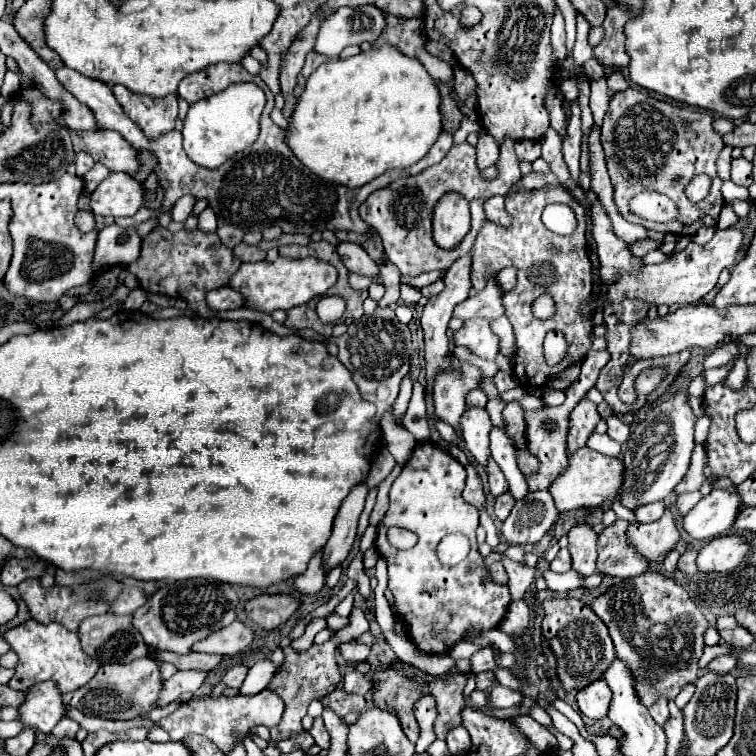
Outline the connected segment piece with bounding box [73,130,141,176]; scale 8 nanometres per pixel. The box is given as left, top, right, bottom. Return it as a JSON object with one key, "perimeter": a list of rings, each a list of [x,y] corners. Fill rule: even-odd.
{"perimeter":[[[97,130],[87,134],[73,132],[73,144],[79,150],[87,150],[95,162],[105,164],[109,170],[125,170],[127,174],[135,176],[141,168],[137,160],[139,152],[119,134],[113,130]]]}

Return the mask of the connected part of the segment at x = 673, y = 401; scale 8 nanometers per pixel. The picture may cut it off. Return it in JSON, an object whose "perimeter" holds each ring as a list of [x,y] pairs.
{"perimeter":[[[675,390],[671,398],[657,402],[633,424],[627,450],[623,452],[625,482],[621,490],[621,504],[625,508],[633,510],[637,504],[663,500],[681,482],[695,448],[695,422],[697,418],[689,406],[689,392]]]}

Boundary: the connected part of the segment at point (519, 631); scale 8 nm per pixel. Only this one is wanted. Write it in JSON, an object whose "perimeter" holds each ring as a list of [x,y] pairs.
{"perimeter":[[[525,598],[511,602],[507,616],[499,624],[499,628],[509,636],[523,636],[529,626],[529,616],[531,616],[531,610],[529,610],[529,604]]]}

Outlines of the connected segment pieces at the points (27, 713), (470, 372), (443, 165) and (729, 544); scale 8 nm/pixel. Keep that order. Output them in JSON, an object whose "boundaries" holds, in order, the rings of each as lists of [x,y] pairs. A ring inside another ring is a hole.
{"boundaries":[[[[55,682],[35,684],[27,692],[25,704],[19,708],[21,722],[25,726],[37,728],[41,732],[51,732],[59,720],[67,716],[67,706],[63,702],[63,694]]],[[[451,358],[451,370],[435,380],[433,388],[435,416],[441,422],[453,426],[455,430],[461,430],[461,418],[465,412],[465,394],[471,388],[479,386],[479,378],[481,374],[477,368],[471,368],[469,364]],[[459,370],[463,370],[461,376]]],[[[505,140],[505,144],[501,144],[499,150],[501,150],[501,154],[499,154],[499,160],[497,160],[497,168],[501,168],[501,176],[497,176],[497,180],[493,180],[493,182],[481,180],[479,170],[475,166],[475,148],[469,146],[467,142],[463,142],[459,146],[453,146],[439,164],[427,168],[427,172],[433,172],[433,176],[421,176],[419,174],[419,176],[411,176],[411,178],[401,178],[401,180],[393,182],[391,186],[385,186],[385,188],[373,192],[361,204],[361,208],[359,208],[361,218],[379,232],[387,260],[391,260],[401,270],[403,276],[415,278],[415,276],[419,276],[423,272],[431,272],[431,270],[445,272],[457,258],[465,256],[471,250],[473,240],[477,236],[477,230],[481,228],[481,224],[485,220],[481,202],[471,202],[469,236],[465,236],[459,242],[460,245],[452,250],[444,250],[435,243],[432,236],[431,216],[433,216],[433,209],[437,200],[449,190],[463,194],[467,200],[491,198],[495,194],[505,196],[509,192],[509,188],[521,178],[521,172],[519,172],[519,160],[517,160],[515,150],[509,144],[509,140]]],[[[717,536],[699,550],[697,568],[701,572],[733,572],[751,546],[743,536]]]]}

